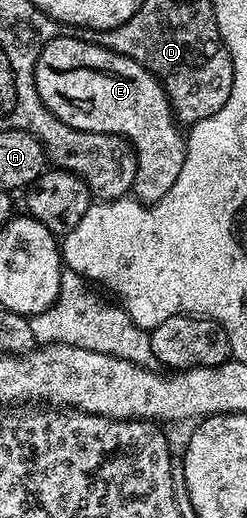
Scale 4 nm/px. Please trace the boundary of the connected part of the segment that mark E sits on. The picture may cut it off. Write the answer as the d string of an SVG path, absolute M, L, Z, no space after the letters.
M60 33L41 49L35 62L35 88L41 101L65 125L78 131L89 133L105 133L106 135L120 135L135 149L137 173L133 188L134 198L141 203L154 205L160 203L173 189L177 177L183 168L187 156L187 144L184 132L175 118L171 100L168 99L162 83L151 72L141 66L136 59L125 57L108 47L85 41L81 37L75 39L66 33Z

